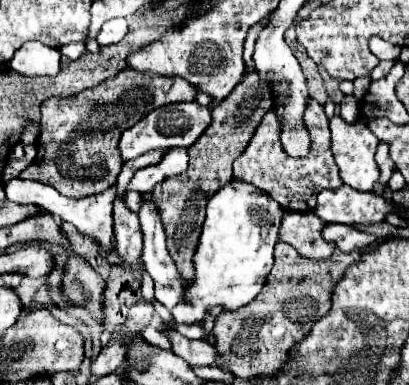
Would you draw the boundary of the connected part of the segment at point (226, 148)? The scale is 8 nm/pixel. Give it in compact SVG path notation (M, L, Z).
M255 71L245 73L243 77L245 79L231 91L231 95L213 107L213 123L197 139L197 143L189 147L189 169L181 175L165 179L151 193L151 199L159 205L159 211L163 215L169 253L175 259L175 265L185 283L193 279L193 253L199 243L207 201L233 179L231 163L245 151L263 115L273 109L271 87L259 81L259 75Z

